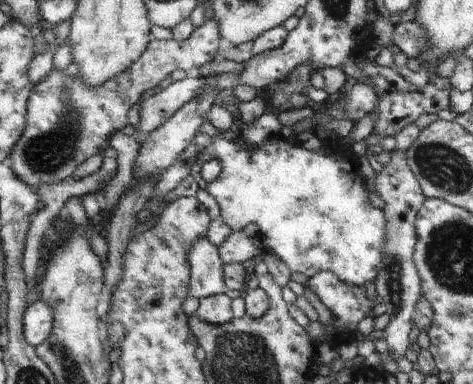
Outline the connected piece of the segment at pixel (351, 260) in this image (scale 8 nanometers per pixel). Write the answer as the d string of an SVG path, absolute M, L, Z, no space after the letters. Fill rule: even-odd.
M242 132L238 136L240 137L239 139L232 141L227 140L224 136L220 136L216 142L212 142L212 144L206 146L206 148L199 153L199 162L196 164L196 168L193 168L191 172L192 178L194 178L198 183L200 189L209 193L220 207L221 218L226 222L226 225L234 232L242 231L249 224L256 224L256 226L258 226L257 234L259 235L263 249L275 256L278 256L278 258L286 264L286 267L291 271L291 273L300 272L300 274L304 274L304 276L310 278L314 277L321 271L332 272L337 277L338 281L354 287L364 287L368 282L374 283L378 274L381 272L384 257L384 246L389 240L388 224L384 210L374 208L374 206L372 206L368 201L368 189L365 184L366 180L358 169L358 163L356 162L361 153L360 148L340 146L340 144L337 144L337 141L333 140L330 142L322 141L324 144L323 149L318 150L318 152L312 152L312 150L306 150L298 141L288 142L288 140L284 139L282 136L275 135L270 136L270 138L266 138L262 144L253 148L253 153L250 156L246 156L245 149L243 148L245 143L243 139L246 135L247 134L245 132ZM214 158L217 158L222 163L222 171L220 176L218 176L214 182L208 183L203 180L199 171L202 163L206 163Z

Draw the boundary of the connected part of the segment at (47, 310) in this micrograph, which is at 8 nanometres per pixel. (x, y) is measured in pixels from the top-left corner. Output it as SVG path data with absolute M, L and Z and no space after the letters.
M42 300L29 304L23 315L23 336L34 348L43 344L52 333L53 309Z

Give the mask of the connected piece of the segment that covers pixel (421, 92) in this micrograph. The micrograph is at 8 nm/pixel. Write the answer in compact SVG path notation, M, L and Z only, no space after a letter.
M368 60L362 64L360 69L364 76L372 78L374 84L376 84L374 90L379 99L378 105L373 111L378 113L378 119L374 122L371 139L375 138L376 134L396 137L406 126L413 125L420 115L437 114L440 110L451 108L450 89L444 90L444 88L434 85L433 82L418 88L418 86L414 86L406 78L403 78L393 66L382 67Z

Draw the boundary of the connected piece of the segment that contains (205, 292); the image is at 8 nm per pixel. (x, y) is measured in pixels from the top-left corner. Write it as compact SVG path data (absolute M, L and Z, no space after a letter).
M207 239L194 242L187 262L191 273L189 296L204 299L228 291L218 250Z

